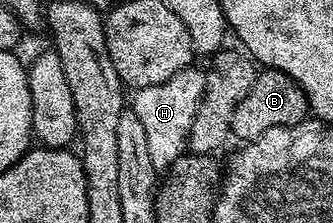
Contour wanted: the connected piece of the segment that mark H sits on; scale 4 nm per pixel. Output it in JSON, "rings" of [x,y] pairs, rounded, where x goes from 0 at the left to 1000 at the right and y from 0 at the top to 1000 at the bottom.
{"rings":[[[583,287],[565,291],[541,323],[529,323],[529,341],[492,359],[492,377],[399,408],[396,489],[408,520],[420,520],[420,556],[432,574],[432,596],[444,623],[444,700],[456,700],[465,767],[508,767],[511,740],[541,695],[562,686],[577,538],[589,538],[589,502],[601,484],[607,435],[619,408],[622,318],[616,309],[592,314],[589,300],[592,291]]]}

